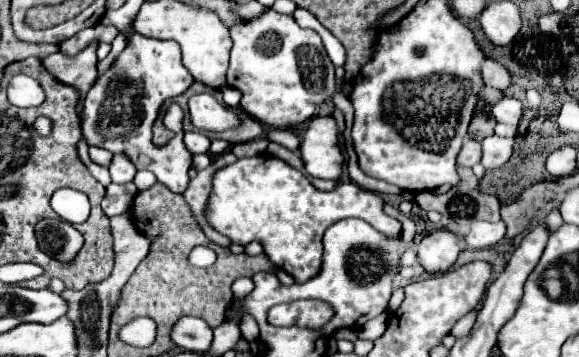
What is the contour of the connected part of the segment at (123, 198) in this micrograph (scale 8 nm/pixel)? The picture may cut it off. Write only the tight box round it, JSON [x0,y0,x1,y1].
[102,187,134,217]

